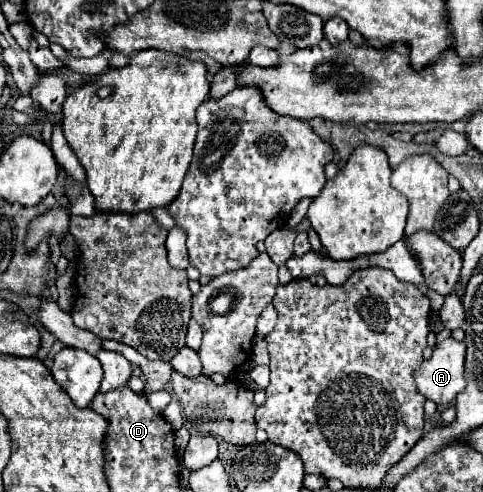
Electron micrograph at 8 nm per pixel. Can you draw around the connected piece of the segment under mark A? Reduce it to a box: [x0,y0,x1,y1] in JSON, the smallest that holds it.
[414,339,466,405]

